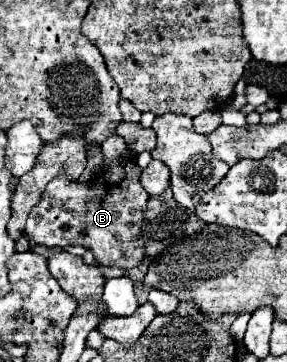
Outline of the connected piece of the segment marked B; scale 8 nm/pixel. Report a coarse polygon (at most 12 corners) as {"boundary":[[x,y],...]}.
{"boundary":[[137,154],[97,180],[61,170],[31,210],[31,244],[77,244],[101,266],[145,256]]}

